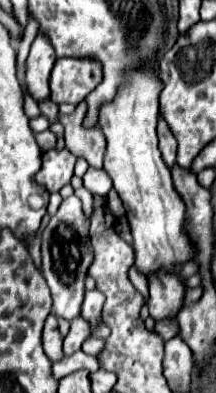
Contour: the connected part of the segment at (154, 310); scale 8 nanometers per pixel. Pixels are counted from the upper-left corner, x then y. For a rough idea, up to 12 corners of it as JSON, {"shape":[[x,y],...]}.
{"shape":[[165,273],[149,277],[149,315],[175,319],[185,289]]}

